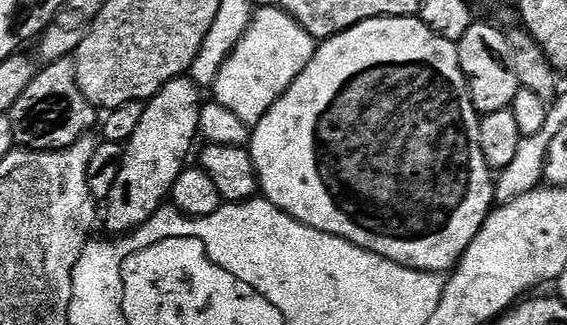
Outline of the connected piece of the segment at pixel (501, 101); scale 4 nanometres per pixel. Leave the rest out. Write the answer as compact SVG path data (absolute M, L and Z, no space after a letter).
M475 21L457 43L459 65L469 86L469 96L473 102L473 108L481 115L512 108L519 90L515 73L509 68L507 62L506 32L500 26L497 27Z

